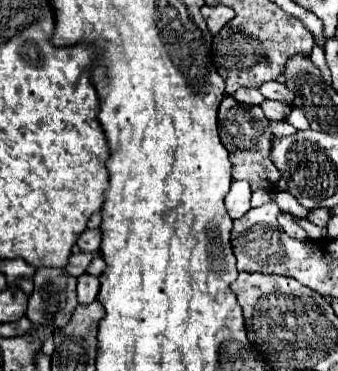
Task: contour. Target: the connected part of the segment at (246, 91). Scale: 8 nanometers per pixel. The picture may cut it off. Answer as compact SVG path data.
M239 88L233 98L237 98L237 102L243 102L243 104L263 104L265 102L265 96L257 90L257 88Z

